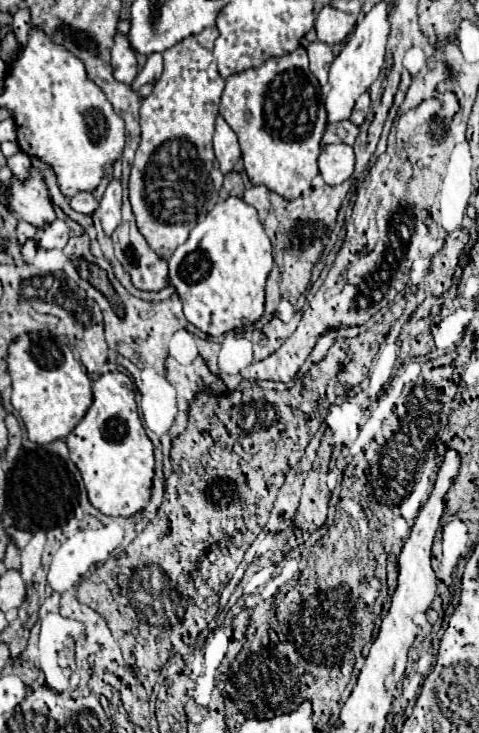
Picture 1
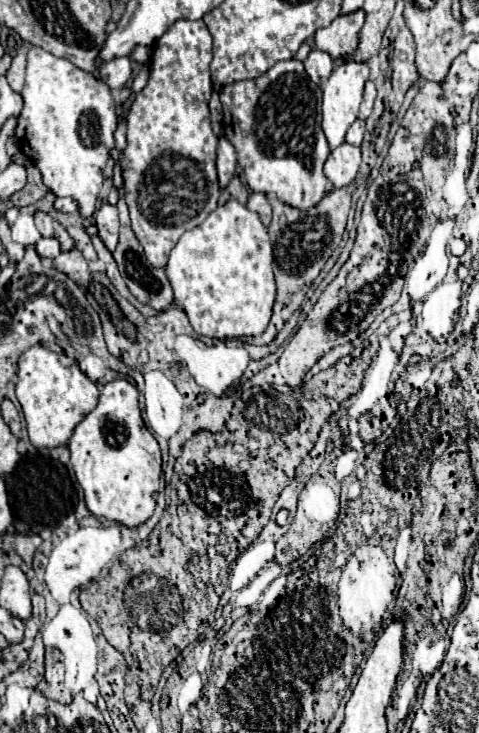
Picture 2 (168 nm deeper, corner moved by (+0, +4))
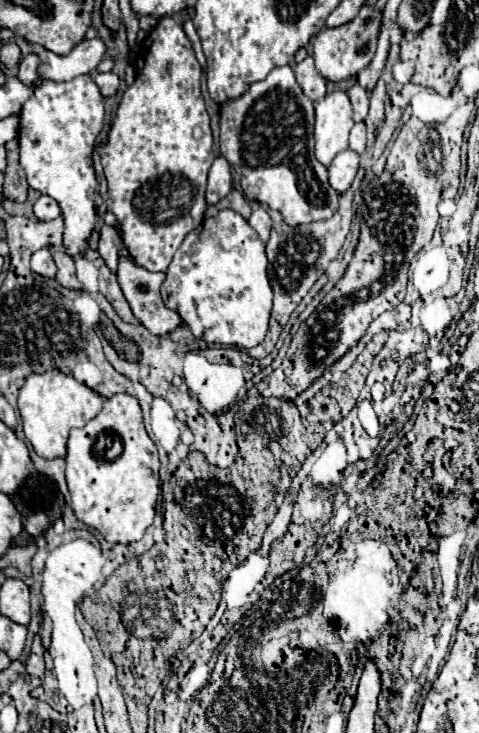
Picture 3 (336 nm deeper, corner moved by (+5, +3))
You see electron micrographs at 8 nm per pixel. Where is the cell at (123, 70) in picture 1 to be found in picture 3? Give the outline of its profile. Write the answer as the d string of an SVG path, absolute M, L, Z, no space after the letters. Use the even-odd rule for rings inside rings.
M95 72L95 74L91 74L93 76L93 80L95 80L95 84L99 86L99 90L101 90L101 94L107 98L107 96L113 96L115 92L117 92L117 88L119 88L119 76L115 74L115 72L107 72L107 74L103 74L103 72Z

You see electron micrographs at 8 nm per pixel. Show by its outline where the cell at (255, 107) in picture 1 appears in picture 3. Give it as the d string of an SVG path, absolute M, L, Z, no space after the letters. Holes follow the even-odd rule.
M289 64L277 66L265 80L253 82L243 96L221 104L221 154L241 176L245 198L265 202L269 204L269 208L279 210L289 226L299 226L313 220L327 220L335 214L339 204L339 194L329 186L327 168L315 158L313 124L313 102L303 94Z

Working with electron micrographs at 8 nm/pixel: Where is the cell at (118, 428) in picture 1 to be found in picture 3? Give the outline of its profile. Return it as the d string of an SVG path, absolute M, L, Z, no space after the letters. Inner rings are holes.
M115 394L105 400L103 410L83 428L73 428L67 442L67 486L73 498L75 516L89 528L99 530L111 544L129 544L139 540L155 518L155 504L161 492L159 456L153 440L147 436L137 398Z

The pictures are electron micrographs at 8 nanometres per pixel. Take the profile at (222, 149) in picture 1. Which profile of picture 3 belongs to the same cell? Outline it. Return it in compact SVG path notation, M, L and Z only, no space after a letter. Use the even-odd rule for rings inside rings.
M217 156L213 160L213 166L209 170L209 184L207 184L207 202L215 204L221 198L225 198L229 194L229 190L233 188L233 178L231 178L231 166L227 162L227 158Z

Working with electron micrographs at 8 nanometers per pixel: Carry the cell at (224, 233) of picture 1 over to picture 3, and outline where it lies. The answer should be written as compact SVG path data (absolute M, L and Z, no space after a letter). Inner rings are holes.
M221 210L215 216L205 218L201 226L187 234L165 272L161 296L165 306L181 316L195 338L235 348L253 348L261 344L267 334L273 300L273 290L267 278L265 244L241 214L233 210Z

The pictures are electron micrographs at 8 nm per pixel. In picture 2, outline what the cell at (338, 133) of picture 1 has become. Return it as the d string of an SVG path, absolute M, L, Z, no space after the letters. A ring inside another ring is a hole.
M358 119L358 121L348 129L348 133L346 133L346 141L348 141L350 145L360 145L362 139L364 139L364 131L366 131L364 121Z

